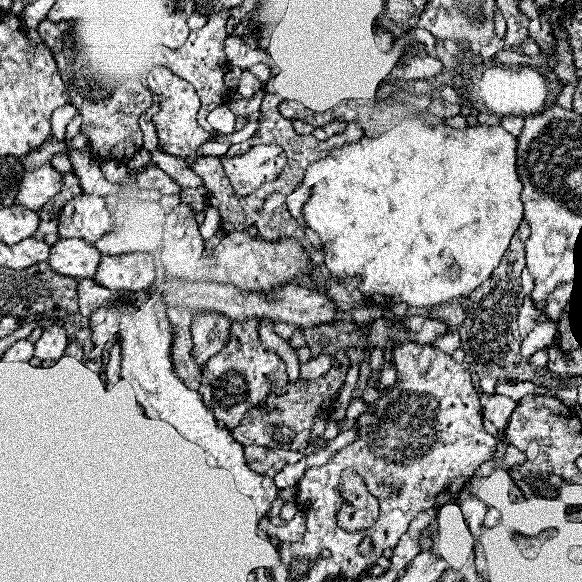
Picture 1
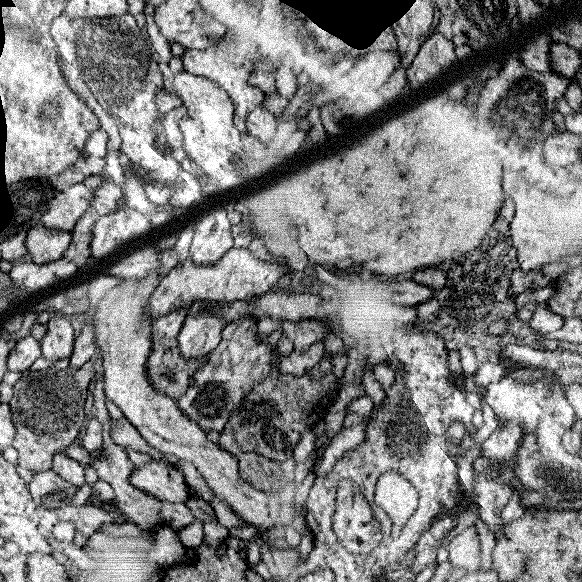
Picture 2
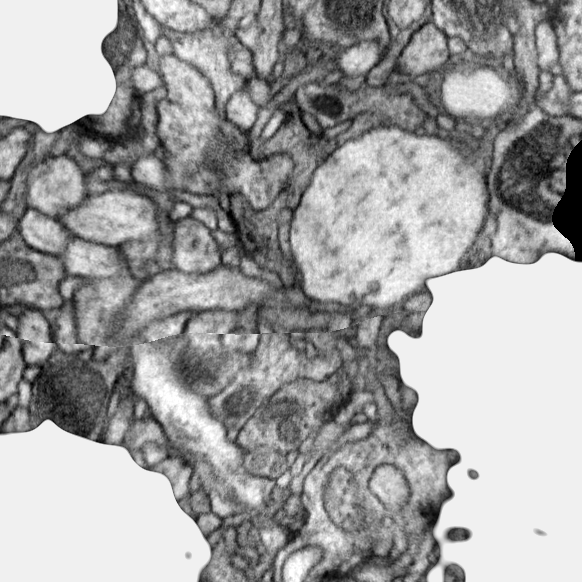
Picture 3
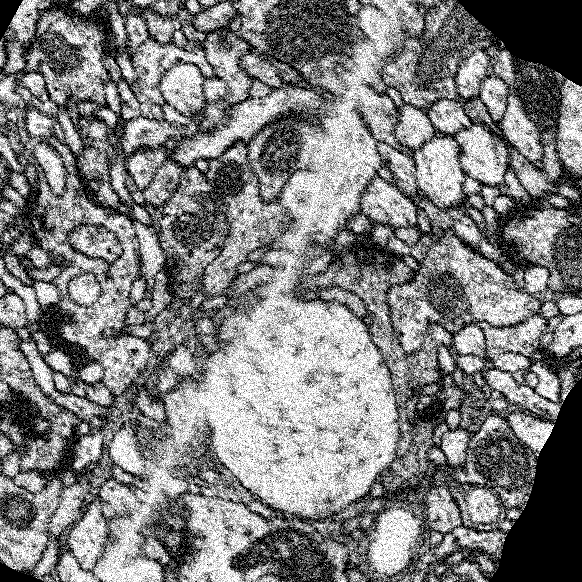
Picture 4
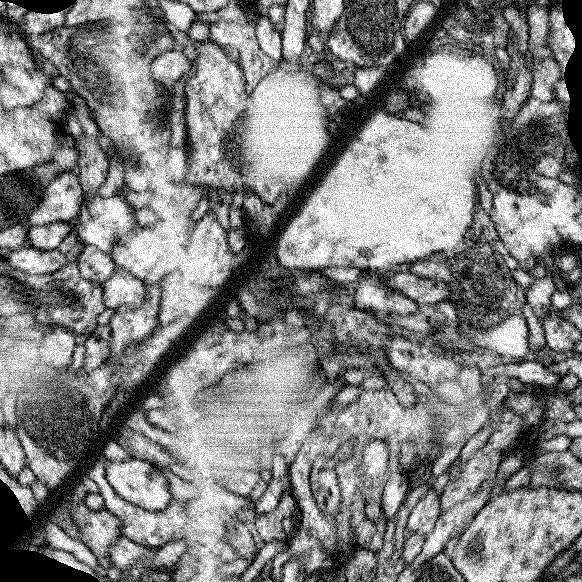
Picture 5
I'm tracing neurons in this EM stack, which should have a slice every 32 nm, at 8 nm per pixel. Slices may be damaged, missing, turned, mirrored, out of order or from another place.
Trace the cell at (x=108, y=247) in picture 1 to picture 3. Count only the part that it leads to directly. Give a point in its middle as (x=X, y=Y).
(x=121, y=216)

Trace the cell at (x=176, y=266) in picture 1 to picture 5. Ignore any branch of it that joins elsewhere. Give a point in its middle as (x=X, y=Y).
(x=211, y=262)

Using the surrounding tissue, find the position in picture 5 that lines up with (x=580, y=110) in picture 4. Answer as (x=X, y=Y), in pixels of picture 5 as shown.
(x=0, y=149)

